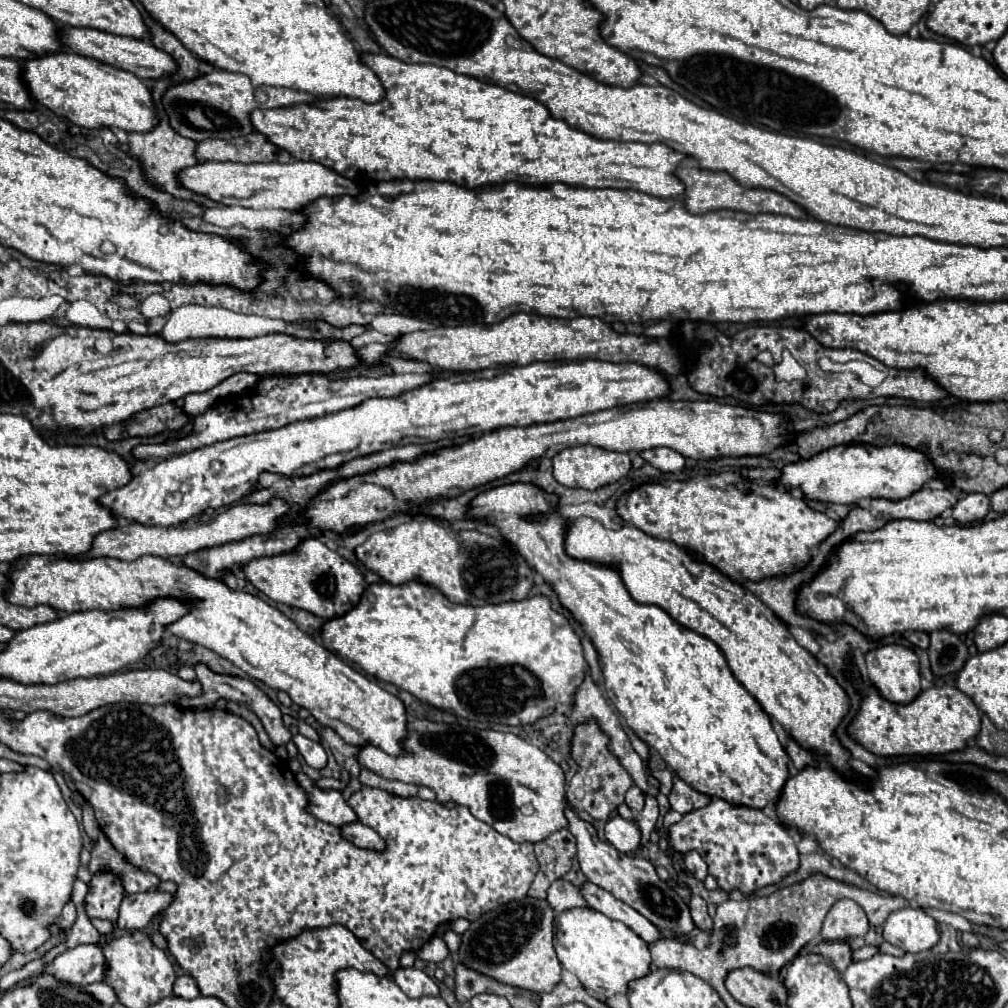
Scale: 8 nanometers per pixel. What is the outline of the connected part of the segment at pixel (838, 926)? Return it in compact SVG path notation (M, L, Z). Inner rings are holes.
M837 900L823 922L821 936L825 940L843 940L865 936L867 930L869 922L863 908L853 900Z

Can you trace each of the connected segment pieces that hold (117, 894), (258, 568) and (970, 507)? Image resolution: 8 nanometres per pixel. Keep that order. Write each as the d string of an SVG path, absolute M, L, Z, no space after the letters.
M97 872L97 876L91 878L89 892L85 896L87 916L117 922L123 898L125 888L121 888L121 880L117 880L117 876L109 876L109 872Z
M307 538L299 544L295 552L279 554L273 558L257 558L243 568L247 580L267 594L271 600L307 610L323 620L333 620L333 616L345 616L365 590L365 576L361 570L341 558L337 552L329 550L321 540Z
M967 494L953 506L953 518L961 524L983 520L989 512L989 496L987 494Z

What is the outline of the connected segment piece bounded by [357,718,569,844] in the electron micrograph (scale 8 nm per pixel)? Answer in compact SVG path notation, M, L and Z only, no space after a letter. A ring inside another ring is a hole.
M409 720L407 734L403 740L401 756L389 756L381 748L373 744L365 744L357 752L357 760L361 768L375 772L387 780L399 780L415 786L427 786L437 794L439 804L455 802L463 804L471 810L475 818L493 826L499 834L511 838L513 842L541 842L553 832L567 826L567 818L563 808L569 806L565 800L565 776L563 770L537 746L517 738L509 732L495 730L467 730L457 724L437 724L431 720Z

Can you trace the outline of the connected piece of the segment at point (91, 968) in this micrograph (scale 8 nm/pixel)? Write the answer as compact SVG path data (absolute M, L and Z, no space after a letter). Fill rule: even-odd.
M81 944L49 962L45 966L45 972L57 976L61 982L87 986L93 982L103 982L105 968L109 968L109 964L105 964L105 954L101 952L101 946Z

